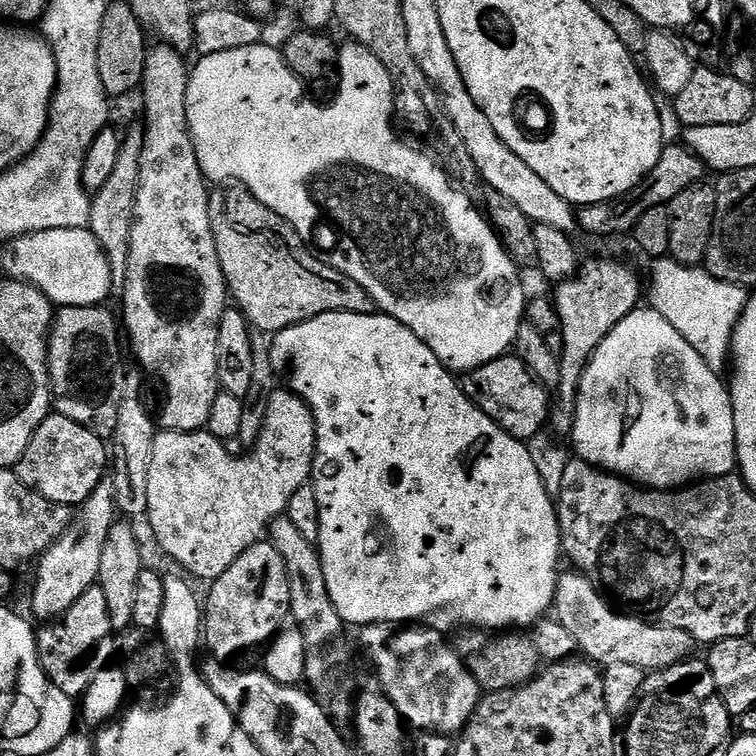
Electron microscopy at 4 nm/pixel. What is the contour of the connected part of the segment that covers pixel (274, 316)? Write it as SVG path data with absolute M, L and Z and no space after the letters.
M251 198L245 201L245 204L226 205L224 216L213 215L212 240L216 243L220 273L224 276L231 299L235 301L255 331L275 334L284 328L300 324L303 320L309 320L327 312L373 315L372 300L366 294L366 290L358 286L358 282L354 282L346 274L334 270L328 263L313 255L304 241L300 239L300 235L288 224L277 223L276 232L263 232L262 229L256 228L258 205Z

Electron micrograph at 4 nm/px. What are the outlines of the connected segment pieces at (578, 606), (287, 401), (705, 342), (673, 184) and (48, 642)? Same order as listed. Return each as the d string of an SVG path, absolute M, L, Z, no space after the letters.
M571 570L559 577L556 582L556 599L554 601L554 616L559 620L561 626L574 638L577 649L591 663L597 666L610 664L625 664L626 666L638 666L644 669L645 673L663 672L665 668L672 668L675 664L683 664L693 655L694 641L690 634L686 634L677 628L666 628L656 622L649 622L644 618L637 618L635 615L623 616L615 612L598 591L597 585L589 580L587 576L579 571Z
M285 390L285 392L276 392L269 400L266 400L264 409L264 428L260 431L260 437L256 440L254 450L249 456L231 456L227 452L225 441L214 437L208 430L199 432L169 432L160 430L155 433L153 438L153 448L150 450L149 460L147 462L148 477L146 478L147 487L147 503L148 511L146 513L146 521L152 527L152 536L160 543L160 548L172 560L177 560L186 571L189 577L197 576L200 580L211 582L216 580L222 574L226 574L226 570L233 562L236 561L250 547L251 544L257 543L261 539L260 536L269 529L272 521L277 520L279 516L285 515L289 510L288 503L292 500L292 495L299 490L300 487L309 483L312 474L312 459L316 453L316 423L312 417L312 411L308 408L308 403L295 392Z
M656 258L651 263L651 307L655 308L658 314L662 314L662 318L666 318L666 322L670 322L670 326L674 326L674 330L678 330L678 334L682 334L682 338L686 338L686 342L690 342L690 346L694 346L694 350L698 350L698 354L702 354L702 362L706 362L706 366L710 366L710 370L714 370L718 374L723 373L723 368L725 371L730 364L732 335L738 318L746 306L749 293L738 284L722 282L718 278L714 278L700 266L679 264L678 261L671 258Z
M683 146L665 147L654 170L650 170L650 174L646 174L642 183L634 186L634 190L601 204L583 205L578 212L579 231L589 232L592 236L620 236L628 231L631 233L637 227L635 224L639 225L643 221L647 212L655 208L663 209L671 200L678 198L682 190L701 183L705 179L704 175L705 166L693 152Z
M83 608L65 615L59 622L45 623L41 627L44 629L40 628L36 637L37 654L49 682L73 698L83 697L84 691L88 689L88 683L92 681L93 671L97 667L96 659L110 633L107 612L100 610L96 613L92 608Z

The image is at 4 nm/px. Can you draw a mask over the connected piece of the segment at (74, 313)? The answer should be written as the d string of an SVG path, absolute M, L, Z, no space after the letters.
M107 307L60 308L55 313L48 341L48 375L54 397L54 408L59 415L70 418L89 428L96 436L108 438L113 435L118 422L118 389L121 377L117 371L118 356L112 353L116 348L118 320L107 312Z

